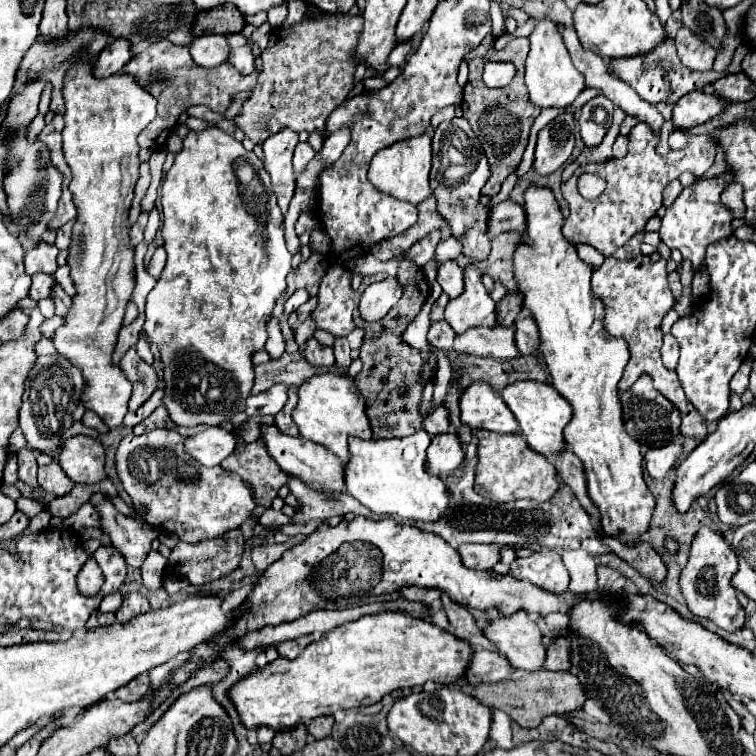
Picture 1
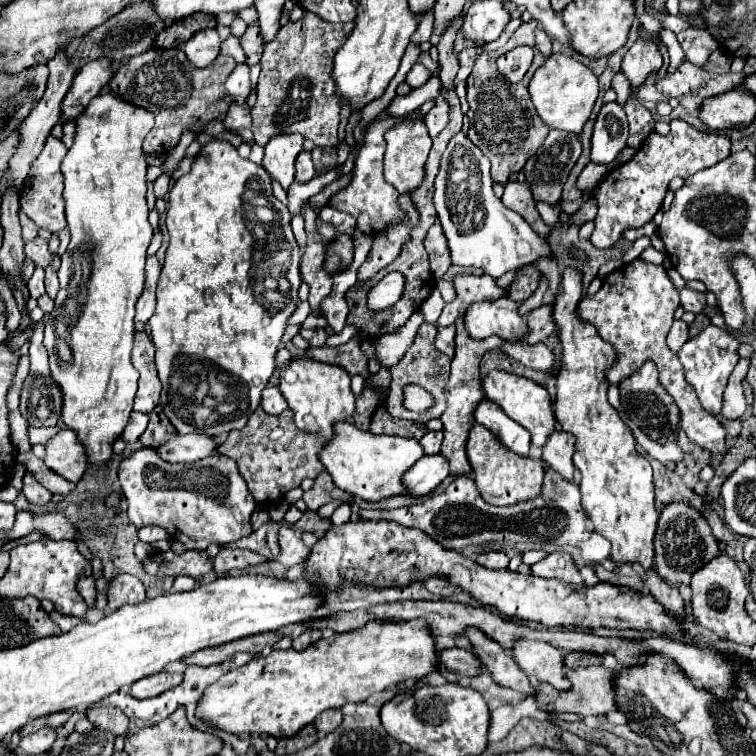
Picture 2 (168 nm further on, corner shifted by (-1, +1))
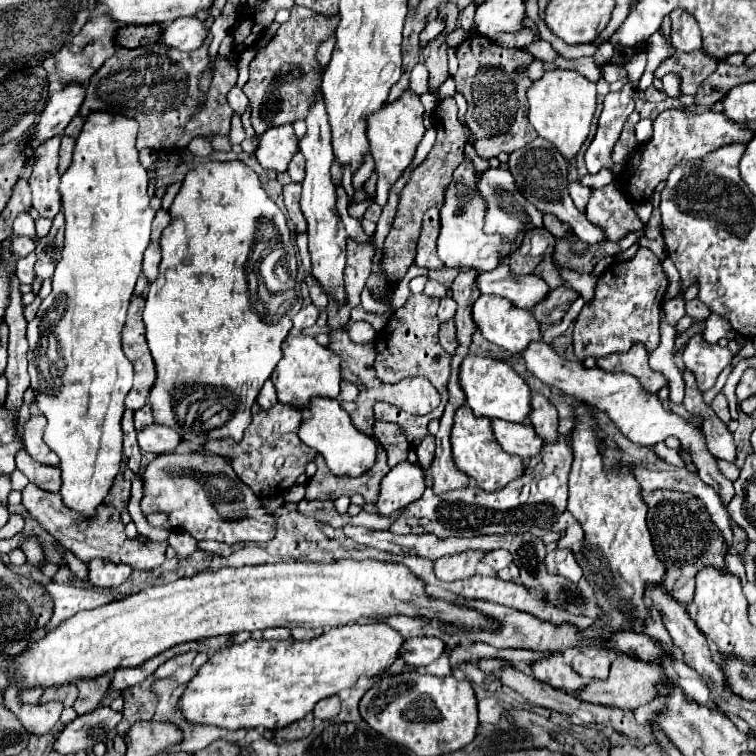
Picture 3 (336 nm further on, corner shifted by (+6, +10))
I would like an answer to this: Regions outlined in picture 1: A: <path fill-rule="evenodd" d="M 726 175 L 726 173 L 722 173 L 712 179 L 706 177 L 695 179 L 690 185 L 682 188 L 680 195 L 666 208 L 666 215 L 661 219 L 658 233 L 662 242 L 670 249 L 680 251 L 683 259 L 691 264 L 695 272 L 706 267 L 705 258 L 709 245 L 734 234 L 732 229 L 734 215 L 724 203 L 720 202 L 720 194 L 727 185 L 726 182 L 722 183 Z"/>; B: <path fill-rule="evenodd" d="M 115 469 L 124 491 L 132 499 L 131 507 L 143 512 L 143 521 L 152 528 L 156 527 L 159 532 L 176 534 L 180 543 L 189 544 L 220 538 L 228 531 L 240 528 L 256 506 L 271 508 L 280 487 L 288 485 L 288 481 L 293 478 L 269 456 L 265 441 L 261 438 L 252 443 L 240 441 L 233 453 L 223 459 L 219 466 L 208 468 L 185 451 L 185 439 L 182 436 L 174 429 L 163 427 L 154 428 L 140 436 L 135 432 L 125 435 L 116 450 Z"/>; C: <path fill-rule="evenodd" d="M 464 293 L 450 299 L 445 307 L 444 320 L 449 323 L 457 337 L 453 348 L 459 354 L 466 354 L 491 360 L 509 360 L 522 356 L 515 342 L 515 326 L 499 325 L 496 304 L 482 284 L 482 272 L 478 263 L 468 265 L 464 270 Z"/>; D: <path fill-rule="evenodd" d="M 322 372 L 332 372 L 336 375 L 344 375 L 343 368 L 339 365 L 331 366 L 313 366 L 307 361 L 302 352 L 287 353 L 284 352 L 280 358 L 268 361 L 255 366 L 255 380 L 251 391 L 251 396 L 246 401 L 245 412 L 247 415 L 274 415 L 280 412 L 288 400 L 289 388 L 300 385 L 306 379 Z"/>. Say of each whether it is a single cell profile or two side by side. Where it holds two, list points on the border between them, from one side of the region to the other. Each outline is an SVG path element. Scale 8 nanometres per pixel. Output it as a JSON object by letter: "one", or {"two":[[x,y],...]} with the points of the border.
{"A":"one","B":{"two":[[219,466],[226,470],[231,470],[243,480],[243,483],[251,491],[256,505]]},"C":{"two":[[498,323],[492,327],[478,326],[468,328],[457,335]]},"D":{"two":[[289,387],[282,383],[276,383],[261,392],[251,394]]}}

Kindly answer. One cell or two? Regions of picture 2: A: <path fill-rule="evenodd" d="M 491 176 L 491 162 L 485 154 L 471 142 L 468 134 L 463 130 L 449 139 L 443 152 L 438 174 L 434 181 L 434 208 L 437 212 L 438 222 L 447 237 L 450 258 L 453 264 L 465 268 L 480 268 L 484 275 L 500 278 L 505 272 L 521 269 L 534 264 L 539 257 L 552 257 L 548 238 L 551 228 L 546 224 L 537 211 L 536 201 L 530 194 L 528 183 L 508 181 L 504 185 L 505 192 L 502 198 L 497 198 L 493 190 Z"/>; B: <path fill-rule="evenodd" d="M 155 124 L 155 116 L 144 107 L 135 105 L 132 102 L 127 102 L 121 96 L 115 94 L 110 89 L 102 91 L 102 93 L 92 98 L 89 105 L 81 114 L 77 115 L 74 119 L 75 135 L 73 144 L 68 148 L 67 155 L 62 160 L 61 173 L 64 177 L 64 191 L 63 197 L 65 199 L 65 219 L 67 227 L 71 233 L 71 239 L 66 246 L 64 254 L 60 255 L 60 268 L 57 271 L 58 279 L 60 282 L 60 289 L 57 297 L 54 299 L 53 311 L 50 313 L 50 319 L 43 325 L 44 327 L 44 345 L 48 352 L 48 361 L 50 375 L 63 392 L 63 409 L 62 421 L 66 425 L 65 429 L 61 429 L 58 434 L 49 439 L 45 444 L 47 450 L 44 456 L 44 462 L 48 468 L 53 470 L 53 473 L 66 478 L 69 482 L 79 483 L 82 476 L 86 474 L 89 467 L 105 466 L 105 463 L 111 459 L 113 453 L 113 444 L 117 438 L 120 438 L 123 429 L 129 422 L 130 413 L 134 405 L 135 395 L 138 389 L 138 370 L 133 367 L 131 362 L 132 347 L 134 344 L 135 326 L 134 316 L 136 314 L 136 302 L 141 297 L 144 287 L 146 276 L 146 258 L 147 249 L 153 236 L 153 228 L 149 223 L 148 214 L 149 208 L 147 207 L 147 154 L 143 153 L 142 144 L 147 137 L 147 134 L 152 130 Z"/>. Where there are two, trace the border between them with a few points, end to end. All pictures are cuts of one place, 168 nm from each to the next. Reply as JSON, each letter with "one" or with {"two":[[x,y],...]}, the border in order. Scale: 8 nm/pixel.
{"A":{"two":[[500,198],[506,207],[516,211],[545,239]]},"B":{"two":[[66,427],[74,432],[76,438],[84,447],[90,466]]}}

